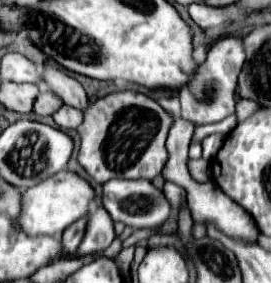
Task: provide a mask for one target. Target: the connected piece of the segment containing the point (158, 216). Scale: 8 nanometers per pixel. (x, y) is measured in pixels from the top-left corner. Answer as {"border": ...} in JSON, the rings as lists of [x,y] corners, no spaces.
{"border":[[[111,179],[111,181],[107,181],[101,191],[101,201],[113,221],[121,221],[133,229],[153,229],[153,227],[157,227],[157,223],[163,223],[169,217],[169,203],[165,203],[161,189],[157,189],[153,183],[143,181],[143,179],[137,179],[137,181]]]}

